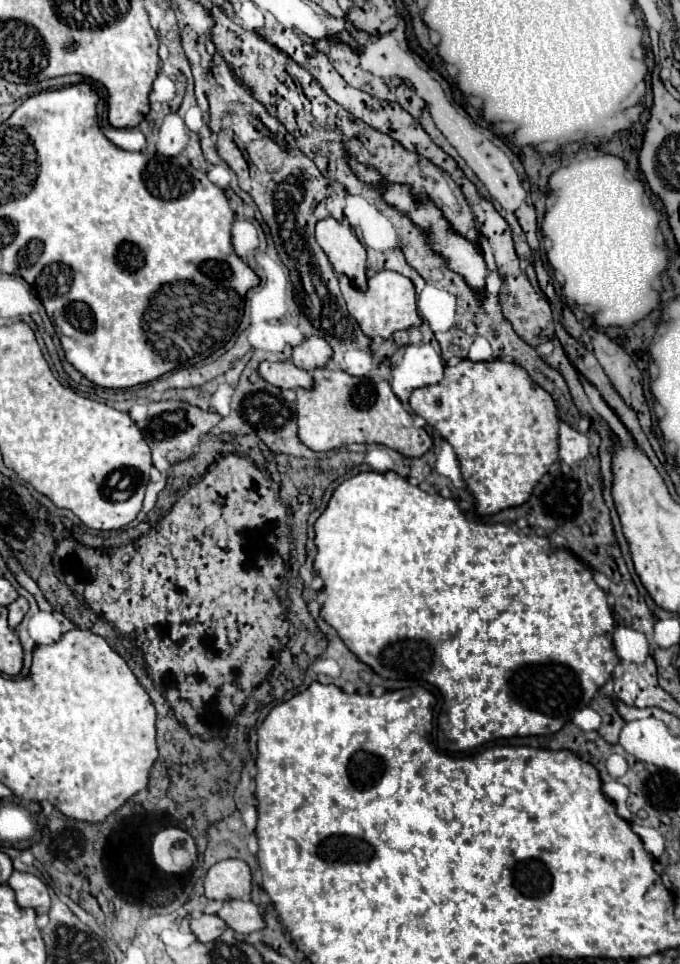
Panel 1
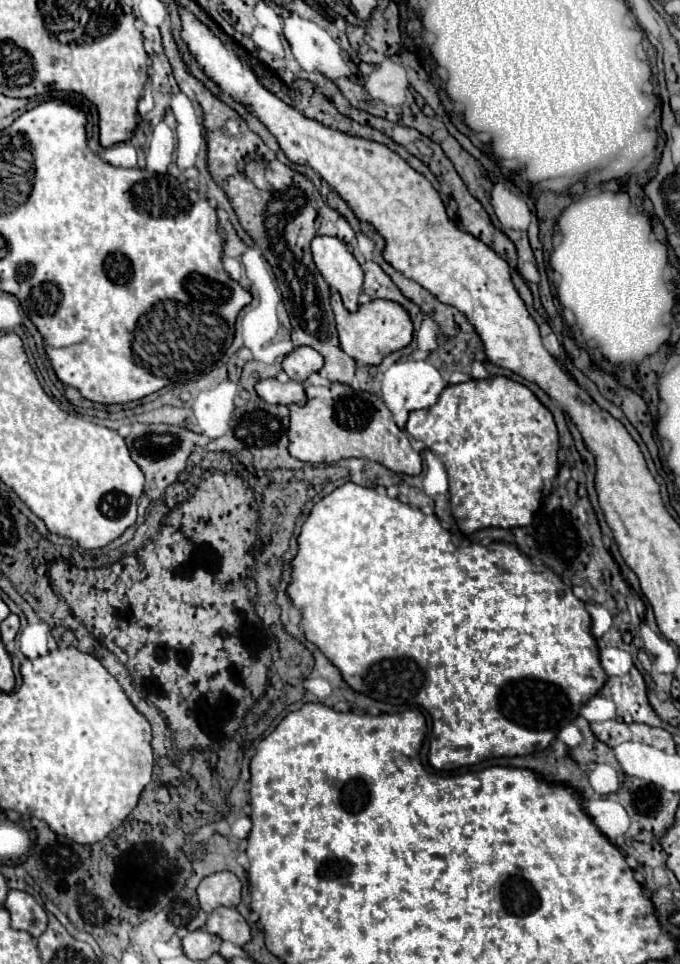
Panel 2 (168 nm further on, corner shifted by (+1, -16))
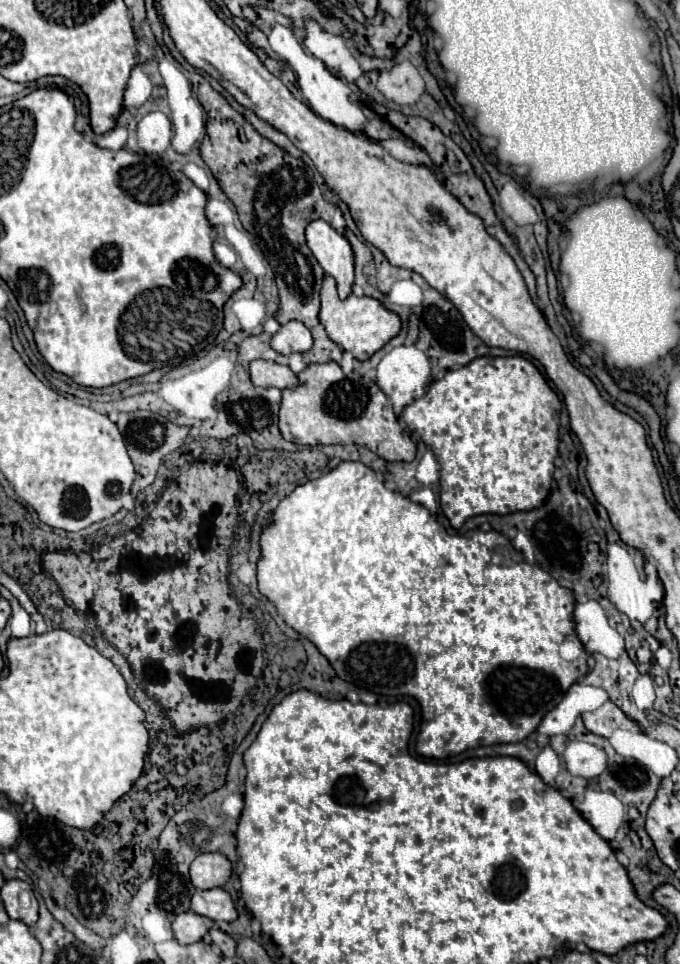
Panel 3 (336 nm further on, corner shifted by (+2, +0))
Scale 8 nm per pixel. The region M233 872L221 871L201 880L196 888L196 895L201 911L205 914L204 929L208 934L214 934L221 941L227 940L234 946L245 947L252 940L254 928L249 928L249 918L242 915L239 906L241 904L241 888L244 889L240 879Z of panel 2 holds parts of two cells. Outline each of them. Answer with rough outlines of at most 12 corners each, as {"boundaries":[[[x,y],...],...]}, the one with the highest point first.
{"boundaries":[[[233,872],[201,880],[196,895],[205,916],[241,906],[244,886]],[[239,907],[205,916],[204,929],[221,941],[245,947],[252,940]]]}

